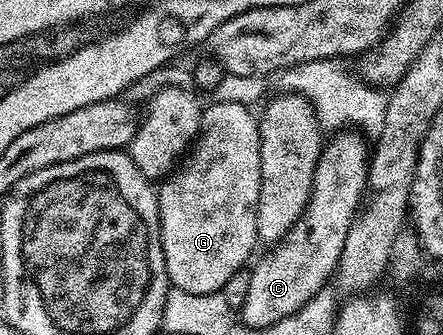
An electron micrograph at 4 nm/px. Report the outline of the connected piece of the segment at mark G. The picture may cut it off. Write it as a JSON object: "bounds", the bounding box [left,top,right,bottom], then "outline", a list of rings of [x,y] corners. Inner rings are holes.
{"bounds":[158,101,260,294],"outline":[[[218,101],[209,105],[209,108],[207,105],[203,109],[200,135],[196,137],[186,159],[158,188],[160,241],[168,283],[172,288],[186,290],[190,294],[220,292],[230,276],[253,259],[252,251],[258,245],[256,207],[260,185],[260,121],[251,107],[239,105],[238,102]]]}

